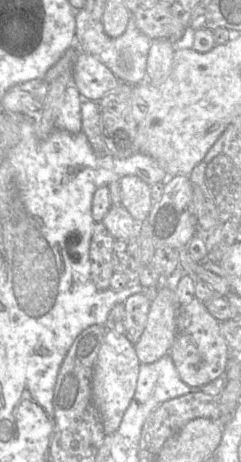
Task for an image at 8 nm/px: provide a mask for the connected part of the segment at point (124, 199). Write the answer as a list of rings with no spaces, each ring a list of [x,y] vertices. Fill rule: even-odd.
[[[126,175],[120,179],[121,204],[138,223],[147,219],[154,204],[151,186],[136,175]]]

